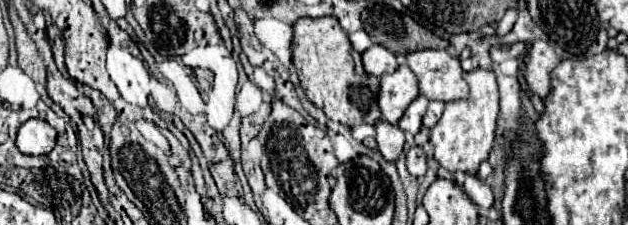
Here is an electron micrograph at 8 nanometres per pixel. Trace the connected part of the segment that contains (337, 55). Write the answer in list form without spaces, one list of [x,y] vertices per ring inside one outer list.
[[[305,17],[297,21],[293,29],[293,63],[307,99],[321,107],[331,121],[339,121],[347,127],[357,127],[361,123],[375,125],[381,121],[381,111],[377,107],[379,79],[363,71],[361,55],[351,47],[339,21],[335,17]]]

